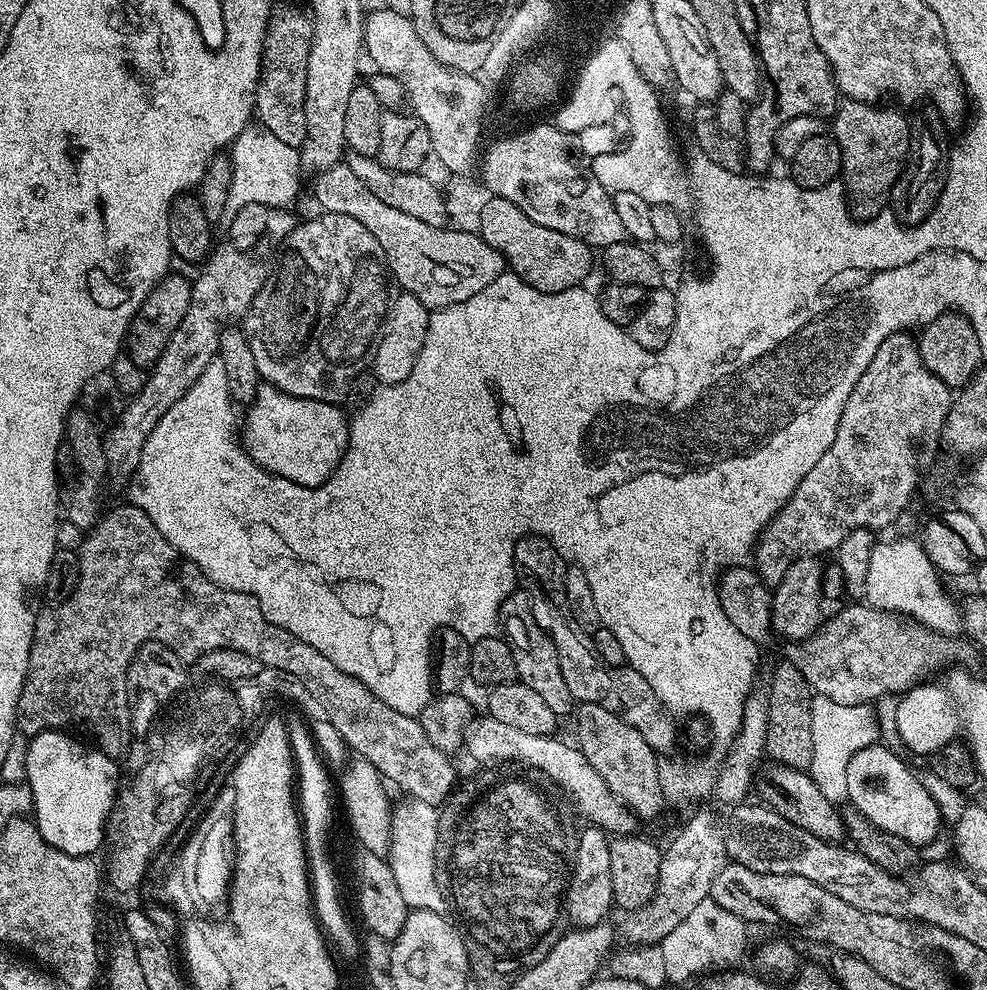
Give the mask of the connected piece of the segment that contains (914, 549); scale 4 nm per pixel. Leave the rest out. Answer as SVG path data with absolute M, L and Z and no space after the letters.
M915 539L912 540L884 540L876 542L870 554L870 566L866 575L866 590L863 599L874 608L882 611L896 613L898 616L907 617L916 621L940 635L959 637L964 632L964 615L959 603L955 604L950 597L944 593L940 585L941 573L928 561L928 555L924 547Z

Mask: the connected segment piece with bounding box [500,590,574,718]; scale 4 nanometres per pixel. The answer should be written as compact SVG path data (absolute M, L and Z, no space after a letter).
M514 590L502 602L500 607L502 636L513 650L514 666L518 680L530 686L558 718L571 713L574 701L570 689L566 687L566 678L562 678L562 666L558 662L558 650L551 639L540 640L544 636L541 617L537 616L532 597L527 591Z

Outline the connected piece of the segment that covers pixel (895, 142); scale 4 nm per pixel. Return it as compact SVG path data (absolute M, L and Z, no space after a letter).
M845 99L843 103L830 129L841 148L842 183L853 213L860 218L871 218L885 211L892 189L908 163L908 139L912 133L910 120L899 112L899 107L883 108L880 102L867 104Z

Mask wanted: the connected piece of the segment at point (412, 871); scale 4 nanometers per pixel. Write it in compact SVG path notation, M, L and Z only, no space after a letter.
M406 804L398 812L392 812L391 816L391 842L389 844L388 861L394 870L394 880L405 899L408 908L430 909L436 913L446 914L448 907L444 899L440 884L437 881L436 870L432 866L432 848L434 848L434 812L424 804Z

